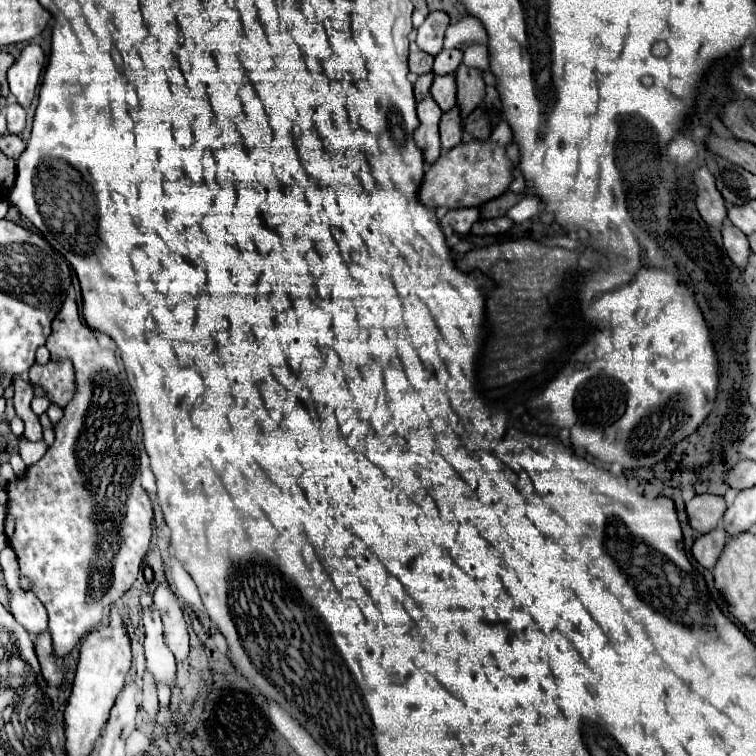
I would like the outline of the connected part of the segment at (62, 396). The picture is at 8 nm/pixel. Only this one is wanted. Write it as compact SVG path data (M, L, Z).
M69 361L65 363L53 363L47 365L33 365L29 369L29 379L33 385L41 385L53 403L59 407L65 407L73 397L73 367Z

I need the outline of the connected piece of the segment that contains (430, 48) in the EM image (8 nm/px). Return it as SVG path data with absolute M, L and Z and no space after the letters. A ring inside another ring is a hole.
M431 11L425 23L417 29L417 45L425 53L437 55L443 49L443 35L449 25L449 15L443 11Z

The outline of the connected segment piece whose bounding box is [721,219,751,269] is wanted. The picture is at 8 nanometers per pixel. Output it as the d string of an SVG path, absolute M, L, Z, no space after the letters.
M725 219L723 227L721 227L721 235L723 235L723 245L725 245L725 251L727 255L731 257L731 261L743 269L747 265L747 257L749 257L749 241L747 237L743 235L743 231L739 231L733 223L729 223Z

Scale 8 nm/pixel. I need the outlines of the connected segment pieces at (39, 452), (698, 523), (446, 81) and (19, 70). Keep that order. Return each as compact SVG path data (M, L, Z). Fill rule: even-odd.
M19 437L19 455L21 455L21 459L25 461L27 467L37 463L45 455L45 451L47 451L45 441L33 443L33 441L27 441L25 437Z
M695 495L691 501L687 501L687 515L689 523L697 533L707 533L715 529L727 509L725 497L721 495Z
M437 75L431 85L431 95L443 111L449 111L457 103L457 85L453 75Z
M27 45L21 51L21 57L7 71L9 89L17 97L17 103L25 109L31 105L35 97L43 67L45 67L43 49L39 45Z

